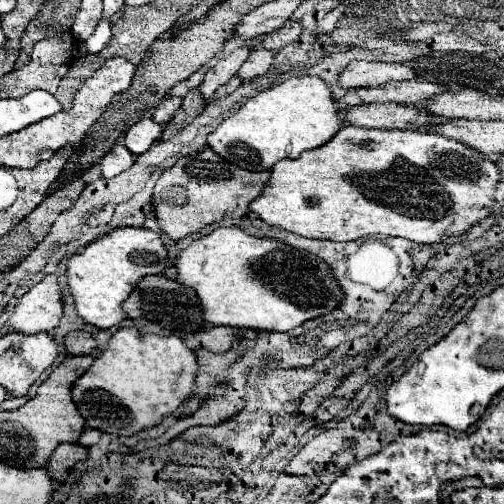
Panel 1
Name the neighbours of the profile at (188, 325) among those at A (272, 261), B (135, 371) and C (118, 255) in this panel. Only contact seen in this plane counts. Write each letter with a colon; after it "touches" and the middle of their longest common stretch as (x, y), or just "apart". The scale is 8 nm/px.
A: touches (196, 296)
B: touches (156, 333)
C: touches (132, 291)

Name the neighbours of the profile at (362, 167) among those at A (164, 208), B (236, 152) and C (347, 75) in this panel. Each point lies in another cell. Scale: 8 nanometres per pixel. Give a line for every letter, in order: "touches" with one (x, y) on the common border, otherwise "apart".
A: touches (260, 193)
B: touches (308, 149)
C: apart

